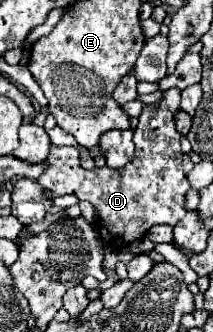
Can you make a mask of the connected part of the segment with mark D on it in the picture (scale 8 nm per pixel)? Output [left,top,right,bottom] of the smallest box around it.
[37,88,191,246]

